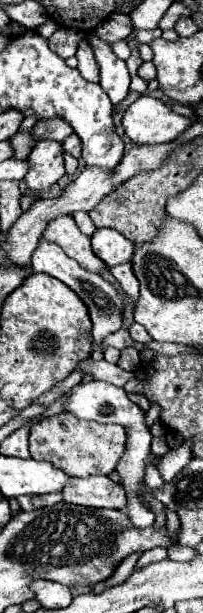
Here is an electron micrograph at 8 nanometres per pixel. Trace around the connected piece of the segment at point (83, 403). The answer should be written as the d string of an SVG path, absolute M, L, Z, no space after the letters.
M93 380L89 384L79 384L71 388L71 400L65 406L65 412L75 414L79 420L99 420L101 424L121 424L127 432L127 444L125 444L125 452L123 458L117 464L117 474L121 478L121 484L127 492L127 506L125 506L125 516L129 518L133 528L147 528L155 522L155 516L151 510L147 510L141 502L141 488L143 488L143 480L145 480L145 468L147 468L147 458L151 454L149 446L151 446L151 432L149 426L145 422L145 412L127 398L127 392L123 388L117 388L109 382L99 382Z

